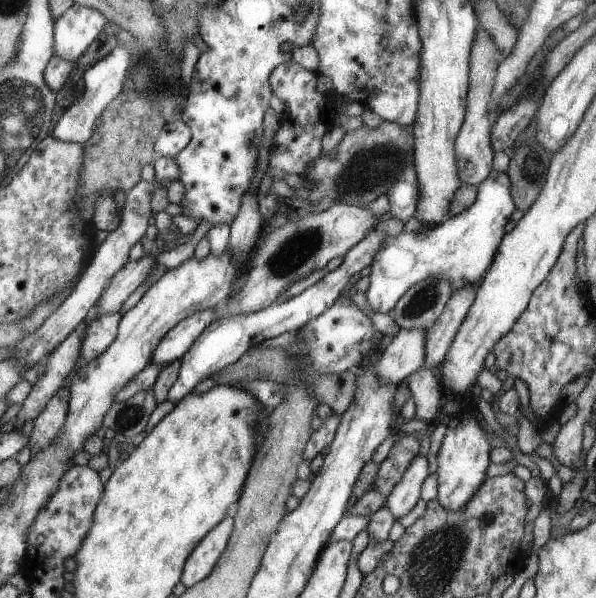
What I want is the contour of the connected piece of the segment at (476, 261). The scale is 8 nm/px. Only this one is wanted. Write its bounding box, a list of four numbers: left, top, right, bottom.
[364,170,516,313]

